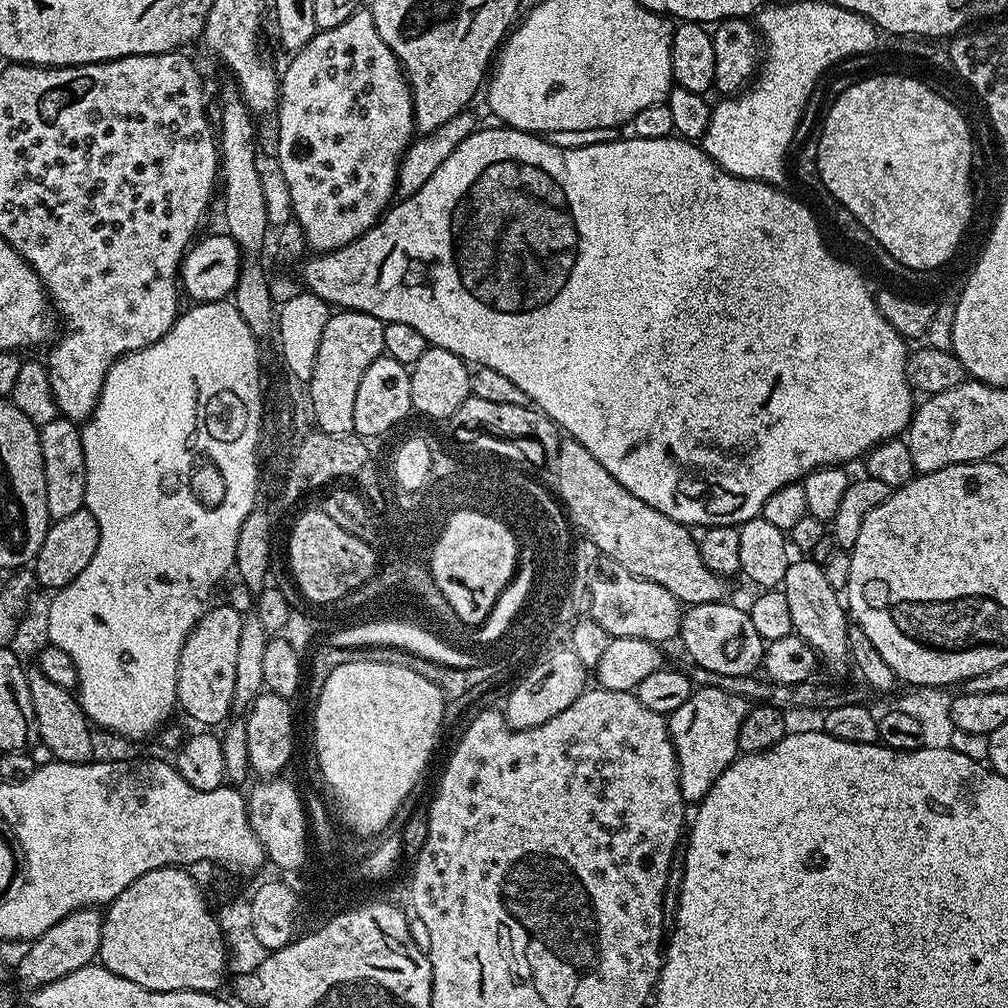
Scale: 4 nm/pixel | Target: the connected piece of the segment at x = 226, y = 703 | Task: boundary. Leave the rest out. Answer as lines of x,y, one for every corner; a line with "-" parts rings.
220,602
217,608
209,607
196,621
182,646
176,675
176,703
179,711
200,723
197,725
223,725
229,719
228,712
233,711
234,670
242,624
242,613

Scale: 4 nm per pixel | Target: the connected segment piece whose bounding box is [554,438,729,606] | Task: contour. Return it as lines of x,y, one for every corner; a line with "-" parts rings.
571,438
561,439
554,464
556,488
560,491
558,496
566,509
567,519
581,528
580,532
592,540
600,554
626,566
626,570
638,578
666,586
681,605
718,604
727,597
724,595
728,592
729,581
706,570
697,537
691,536
685,525
654,510
654,506
646,506
642,498
634,498
634,494
619,484
590,450

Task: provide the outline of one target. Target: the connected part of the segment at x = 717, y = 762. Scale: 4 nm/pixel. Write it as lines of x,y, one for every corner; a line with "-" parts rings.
697,687
667,717
668,733
676,751
678,782
680,793
685,802
699,802
718,782
718,778
736,761
738,749
738,726
746,718
750,704
732,692
723,692
720,688

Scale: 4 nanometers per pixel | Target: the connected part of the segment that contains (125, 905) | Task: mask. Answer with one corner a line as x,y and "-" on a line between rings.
180,866
159,868
142,874
142,878
126,886
126,890
122,890
122,894
118,894
118,898
114,898
103,913
104,925
102,926
99,963
103,964
106,970
114,974
122,974
122,978
130,978
130,982
138,982
138,986
146,986
150,990
198,990
199,992
219,993
220,983
224,980
224,971
227,973
230,968
229,951
217,920
217,913
212,908
208,909
208,900
204,897
204,891
205,889
197,884
191,873

